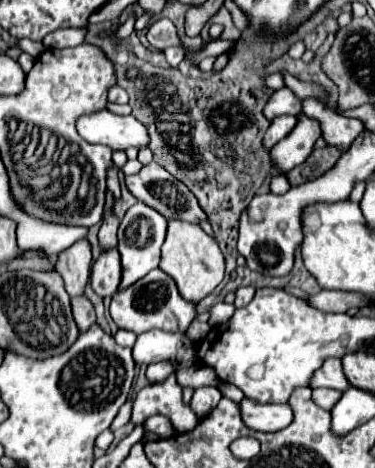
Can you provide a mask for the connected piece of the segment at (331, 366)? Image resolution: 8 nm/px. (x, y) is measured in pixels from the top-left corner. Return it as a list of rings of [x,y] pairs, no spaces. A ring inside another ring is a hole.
[[[326,359],[326,363],[312,375],[310,387],[328,387],[336,391],[346,391],[350,389],[350,383],[342,371],[342,361],[340,359]]]

